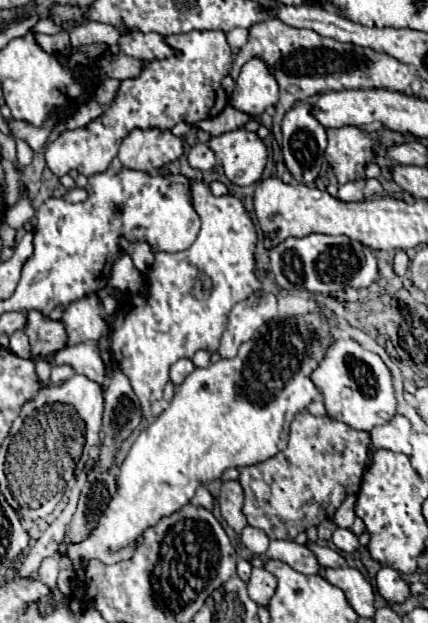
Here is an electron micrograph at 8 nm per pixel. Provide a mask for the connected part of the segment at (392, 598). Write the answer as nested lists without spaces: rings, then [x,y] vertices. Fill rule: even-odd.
[[[382,567],[376,575],[376,587],[378,593],[388,601],[388,603],[398,603],[402,605],[408,595],[410,595],[410,587],[408,583],[400,577],[400,573],[392,567]]]

